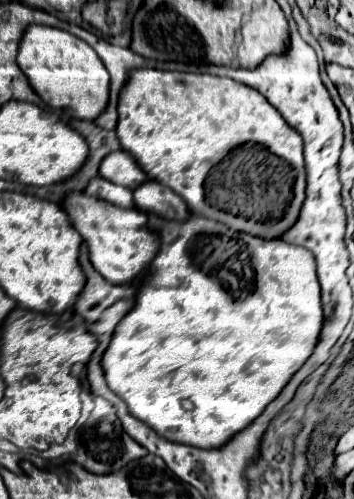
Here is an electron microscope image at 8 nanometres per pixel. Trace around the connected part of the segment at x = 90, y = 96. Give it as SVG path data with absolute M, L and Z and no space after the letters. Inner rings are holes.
M40 25L28 27L24 39L20 41L18 67L26 73L32 89L40 95L40 99L48 107L52 109L72 107L74 119L94 121L96 117L102 115L108 103L110 83L102 59L96 55L96 51L92 51L92 47L88 47L88 43L76 39L68 31Z

